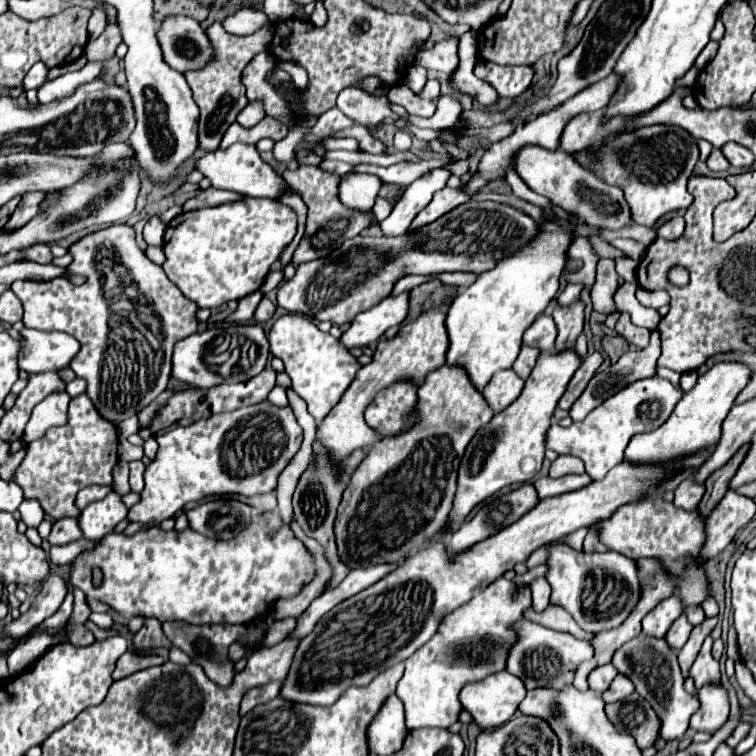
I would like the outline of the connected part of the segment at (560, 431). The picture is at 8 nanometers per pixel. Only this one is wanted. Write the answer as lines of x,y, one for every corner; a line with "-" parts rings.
658,375
650,379
640,379
638,383
630,383
630,387
624,387
610,399
606,399
602,405
598,405
590,415
580,421
572,423
570,427
552,425
548,431
546,447
556,451
558,455
574,455
584,461
586,473
592,479
604,479
604,475
624,459
624,449
632,435
646,433
658,429
674,411
674,405
682,397
682,389
674,387
668,379
662,379

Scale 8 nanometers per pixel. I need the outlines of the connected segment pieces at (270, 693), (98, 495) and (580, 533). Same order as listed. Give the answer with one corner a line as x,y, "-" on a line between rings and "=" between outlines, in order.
282,681
274,683
274,685
262,685
262,687
254,687
254,689
246,691
246,695
242,697
242,703
240,703
240,715
246,715
256,705
268,703
270,699
280,695
280,689
282,689
=
92,485
92,487
86,487
78,493
76,497
76,507
78,509
84,509
88,503
92,501
98,501
98,499
104,499
108,493
112,491
110,485
=
582,528
578,529
578,531
574,531
574,533
570,533
570,537
566,537
564,539
564,543
568,543
572,549
576,549
576,551
582,551
582,541
584,541
584,535
587,535
588,529

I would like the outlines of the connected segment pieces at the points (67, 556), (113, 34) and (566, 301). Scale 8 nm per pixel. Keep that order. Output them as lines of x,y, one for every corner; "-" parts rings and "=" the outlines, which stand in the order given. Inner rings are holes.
84,537
65,546
52,546
50,549
50,561
54,565
70,565
84,550
90,550
97,541
87,540
=
104,3
104,5
100,5
100,9
106,15
106,29
104,29
104,33
98,39
89,39
84,55
88,61
100,61
104,63
114,55
116,47
122,43
122,33
118,31
114,7
108,7
=
568,283
566,285
566,289
560,293
560,297
558,297
558,305
562,303
562,305
570,305
570,303
574,303
578,297
580,297
580,291
582,291
582,283

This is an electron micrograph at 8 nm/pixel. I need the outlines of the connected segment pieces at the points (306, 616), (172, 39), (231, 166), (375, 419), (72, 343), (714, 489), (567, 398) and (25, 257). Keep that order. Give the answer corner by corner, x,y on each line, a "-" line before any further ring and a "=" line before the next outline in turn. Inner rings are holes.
382,563
382,565
374,565
374,567
352,569
350,575
338,587
328,589
322,597
312,601
312,605
306,609
306,613
302,613
298,617
298,627
292,633
292,637
306,637
316,627
316,623
322,619
322,615
326,615
330,609
334,609
338,603
346,601
348,597
354,597
356,593
378,583
382,577
386,577
390,571
394,571
398,565
400,563
=
166,17
158,31
158,41
164,61
178,73
194,71
214,59
214,47
206,31
190,17
=
234,143
232,147
228,147
226,151
212,151
208,155
204,155
202,159
198,159
198,171
210,179
212,187
218,189
228,189
240,195
248,195
248,197
262,197
262,199
280,199
288,193
298,193
296,189
290,189
288,183
268,165
260,159
260,153
256,149
256,145
246,145
246,143
=
402,379
388,389
382,389
374,397
374,403
366,407
364,419
380,439
398,435
400,429
410,429
418,421
414,415
416,391
418,385
414,381
=
22,329
18,367
26,373
60,371
68,367
68,363
78,351
80,343
66,333
=
746,443
744,447
740,447
740,449
736,451
736,455
734,455
724,467
720,467
718,471
714,471
714,473
704,481
706,493
704,493
704,497
702,497
702,503
698,505
700,515
708,517
710,511
714,509
714,505
724,497
724,493
728,491
730,479
736,475
740,463
744,461
744,457
746,457
746,453
748,453
748,447
750,447
750,443
=
594,351
592,355
588,355
584,361
582,361
582,365
578,367
578,371
574,373
574,377
570,379
570,383
568,383
568,389
566,389
566,393
562,395
562,399
560,399
560,403
558,403
558,407
560,409
570,409
572,407
572,403
582,395
582,391
586,389
586,385
588,385
588,381
594,377
594,373
598,371
598,367
602,365
602,353
598,353
598,351
=
34,245
26,251
12,251
10,253
10,259
6,259
6,265
8,263
14,263
14,261
34,261
34,263
52,263
52,251
48,245

